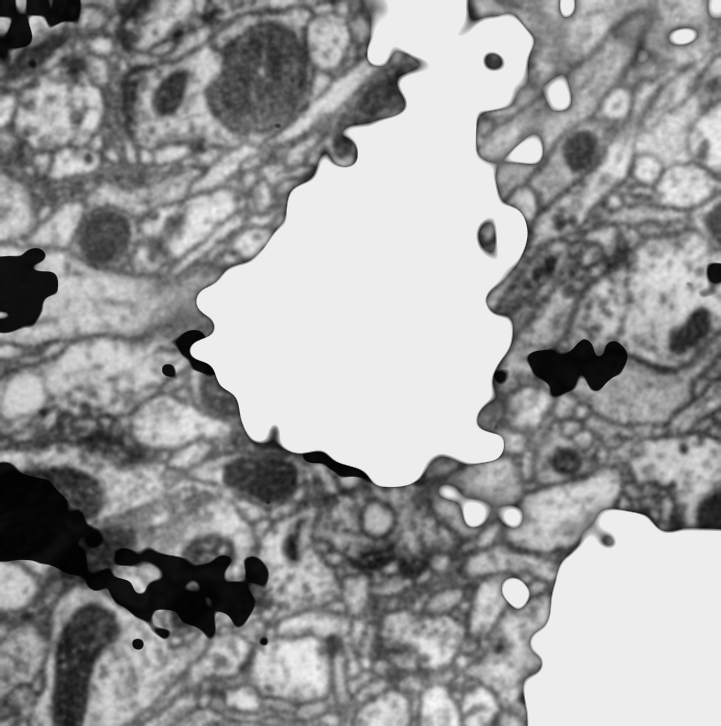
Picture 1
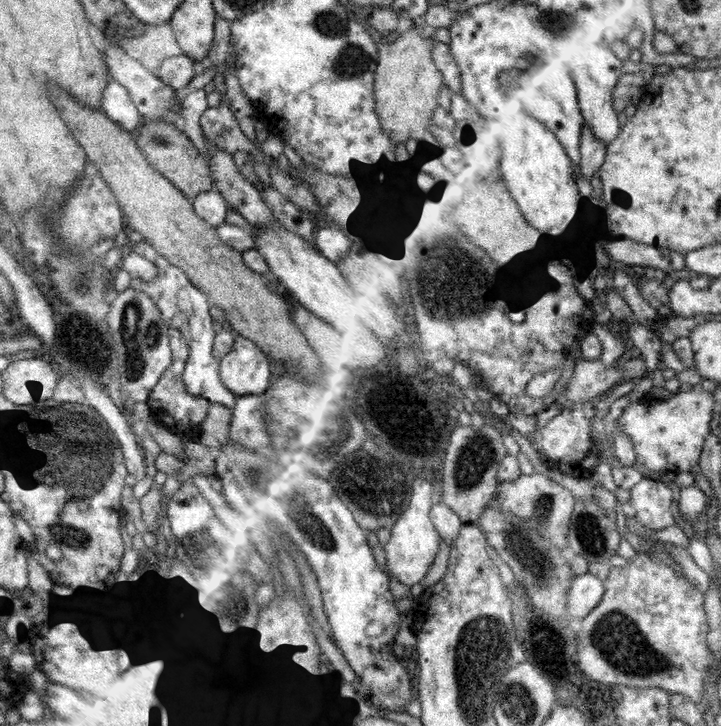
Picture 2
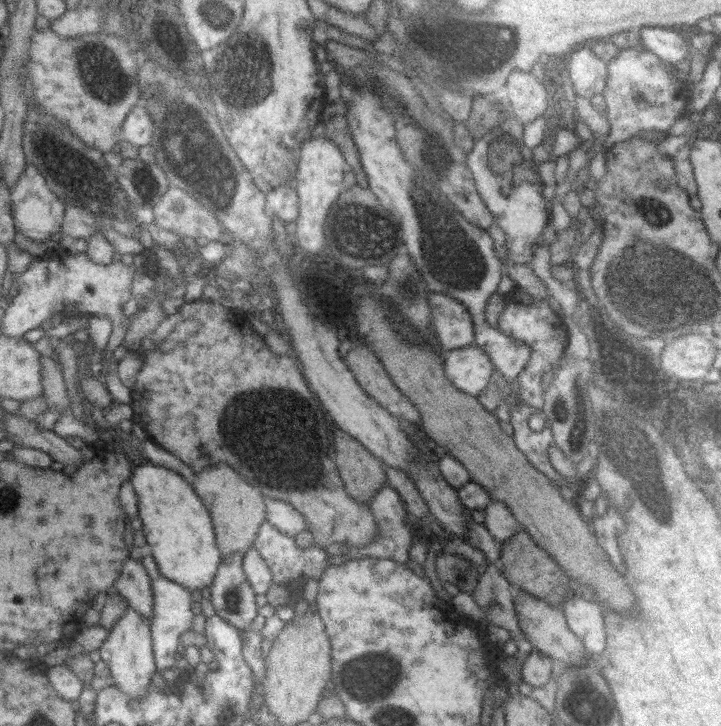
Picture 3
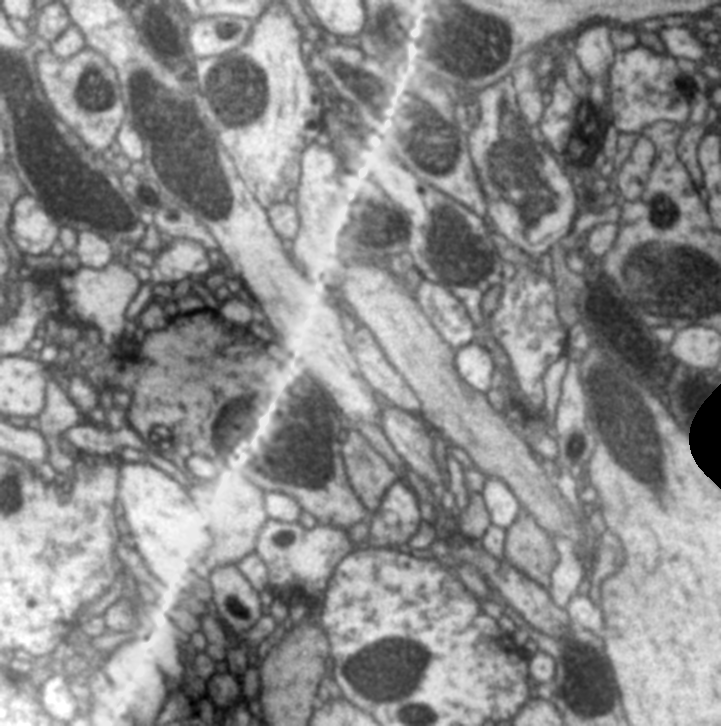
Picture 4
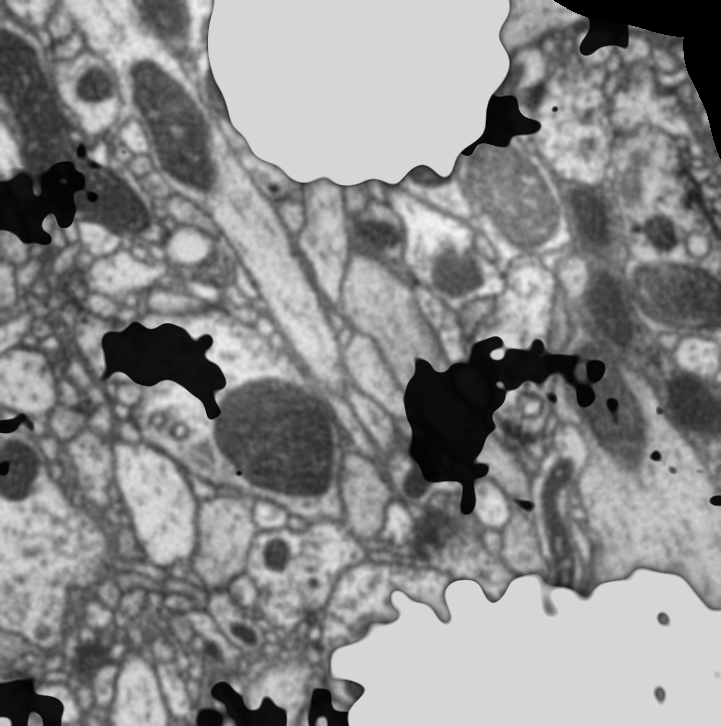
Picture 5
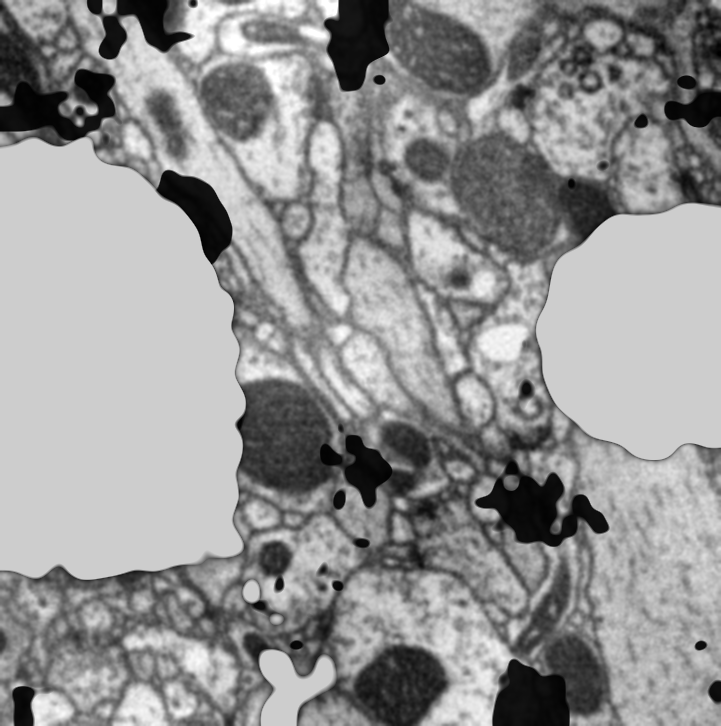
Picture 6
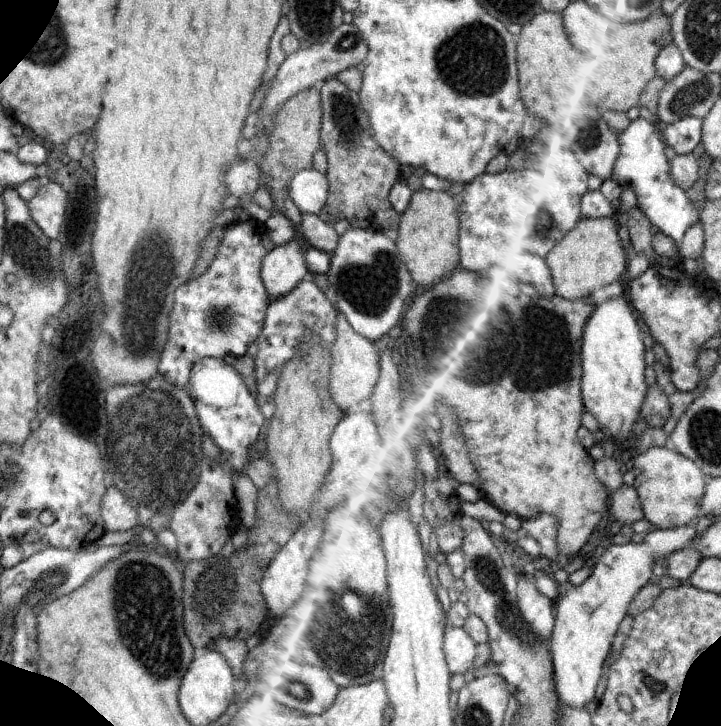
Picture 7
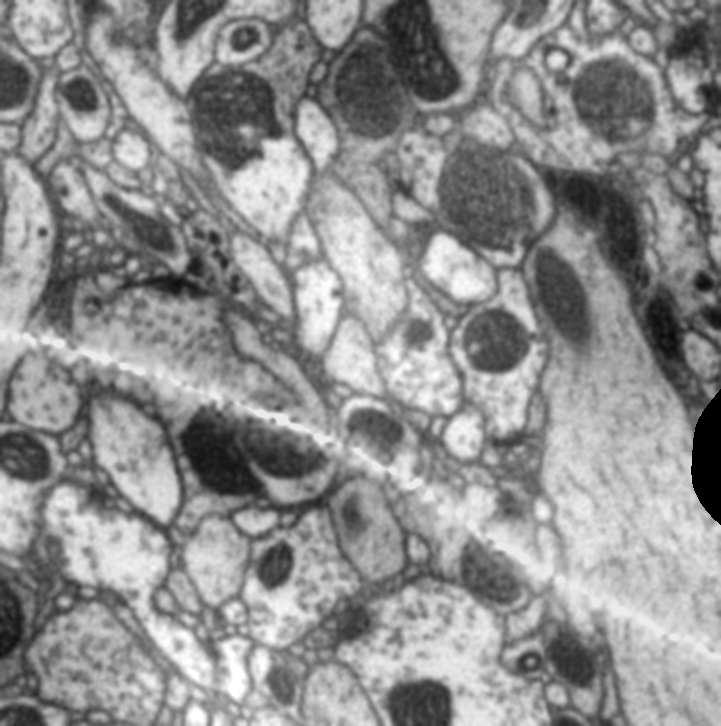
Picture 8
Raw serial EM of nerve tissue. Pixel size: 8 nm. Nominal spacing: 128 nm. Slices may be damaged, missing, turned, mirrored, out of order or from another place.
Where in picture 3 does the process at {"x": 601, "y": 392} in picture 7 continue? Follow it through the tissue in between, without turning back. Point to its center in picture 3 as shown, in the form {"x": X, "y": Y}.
{"x": 180, "y": 532}

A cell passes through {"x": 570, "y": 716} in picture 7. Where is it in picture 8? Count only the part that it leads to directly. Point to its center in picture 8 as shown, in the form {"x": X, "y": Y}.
{"x": 6, "y": 137}

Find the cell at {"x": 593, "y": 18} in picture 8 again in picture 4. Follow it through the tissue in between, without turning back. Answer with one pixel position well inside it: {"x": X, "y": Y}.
{"x": 594, "y": 50}

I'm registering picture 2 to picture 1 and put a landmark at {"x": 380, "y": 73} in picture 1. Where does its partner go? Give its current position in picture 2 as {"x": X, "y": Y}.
{"x": 67, "y": 333}

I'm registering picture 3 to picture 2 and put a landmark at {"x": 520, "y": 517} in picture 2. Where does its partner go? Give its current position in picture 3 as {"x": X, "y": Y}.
{"x": 208, "y": 199}

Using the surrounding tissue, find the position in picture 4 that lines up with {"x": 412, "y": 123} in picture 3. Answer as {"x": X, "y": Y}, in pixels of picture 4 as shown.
{"x": 413, "y": 112}

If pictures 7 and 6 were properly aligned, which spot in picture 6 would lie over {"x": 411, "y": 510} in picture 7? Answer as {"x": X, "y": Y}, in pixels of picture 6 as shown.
{"x": 246, "y": 248}

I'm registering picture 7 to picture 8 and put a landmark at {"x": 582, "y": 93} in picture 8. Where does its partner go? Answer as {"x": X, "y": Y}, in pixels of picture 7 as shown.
{"x": 28, "y": 497}

